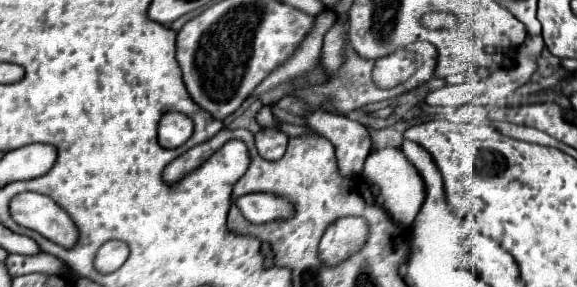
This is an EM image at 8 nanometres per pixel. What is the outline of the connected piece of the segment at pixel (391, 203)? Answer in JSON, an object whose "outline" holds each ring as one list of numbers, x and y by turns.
{"outline":[[386,147,386,149,378,149,372,151,370,157,366,159,364,165,364,173,362,173,364,181,368,183,376,203,386,209,386,213,402,227,410,227,414,217,418,215,418,209,422,207,424,201,424,189,422,189,422,177,418,177,418,171,410,165,410,161,406,161,406,157,402,157,400,149,394,147]]}

